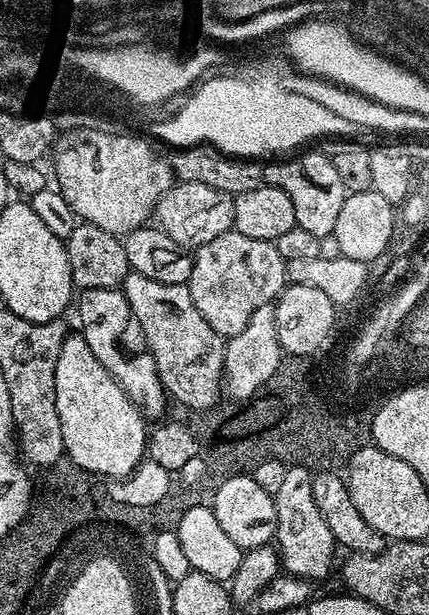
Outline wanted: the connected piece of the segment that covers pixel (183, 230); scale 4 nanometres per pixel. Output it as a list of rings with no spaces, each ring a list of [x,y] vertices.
[[[175,182],[158,200],[154,220],[157,227],[172,238],[172,242],[180,242],[184,249],[196,250],[204,246],[204,242],[212,242],[212,238],[220,238],[220,234],[233,229],[234,197],[200,182]]]

